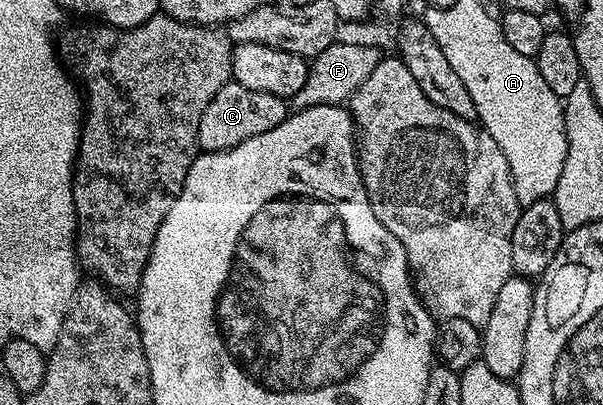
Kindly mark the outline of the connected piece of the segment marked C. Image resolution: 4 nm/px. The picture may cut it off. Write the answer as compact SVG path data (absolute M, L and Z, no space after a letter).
M230 80L207 103L207 111L203 111L203 119L199 119L197 132L198 150L207 153L218 153L224 149L235 147L255 135L263 135L263 131L271 131L271 127L279 127L287 116L287 101L284 97L267 95L263 91L251 91L239 82Z

